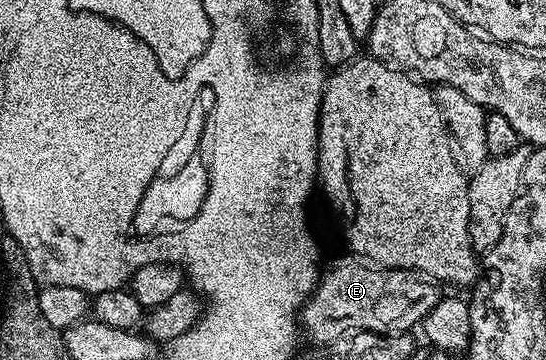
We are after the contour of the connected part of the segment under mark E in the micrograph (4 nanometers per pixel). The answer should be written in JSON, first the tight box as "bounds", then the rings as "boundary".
{"bounds":[301,257,441,343],"boundary":[[[350,257],[351,259],[335,259],[331,263],[331,268],[324,270],[320,274],[318,283],[315,284],[314,291],[311,292],[302,312],[301,312],[301,327],[315,343],[331,343],[338,335],[346,336],[348,333],[354,333],[357,331],[371,331],[375,335],[390,336],[392,333],[407,333],[412,329],[410,327],[418,328],[422,324],[423,318],[432,311],[432,309],[439,304],[441,298],[440,288],[436,286],[434,282],[428,281],[426,278],[420,277],[414,271],[397,271],[392,270],[388,273],[386,270],[380,269],[378,266],[372,265],[370,262],[364,261],[359,257]]]}

